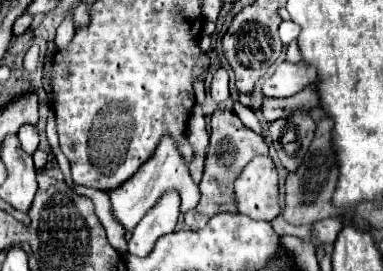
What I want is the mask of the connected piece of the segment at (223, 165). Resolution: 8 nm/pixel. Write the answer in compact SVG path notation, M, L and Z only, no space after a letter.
M216 110L216 112L222 112L222 116L228 116L228 118L236 118L236 128L232 132L228 132L228 136L226 134L216 136L216 140L210 136L210 144L208 144L208 150L206 150L206 162L204 162L204 176L202 176L202 182L200 182L200 194L202 196L200 196L198 206L184 214L184 222L190 228L202 228L208 222L208 218L212 218L214 214L236 212L236 200L234 200L234 190L232 190L234 178L240 174L240 170L256 154L266 154L268 152L266 140L262 138L262 144L256 146L256 140L258 140L256 136L260 136L260 134L246 128L232 110Z

